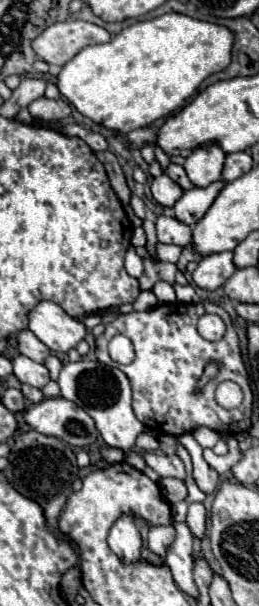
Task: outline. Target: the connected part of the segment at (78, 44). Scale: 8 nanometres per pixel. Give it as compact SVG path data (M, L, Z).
M67 19L63 23L49 25L35 41L33 49L35 53L45 59L49 65L63 67L83 45L95 45L103 41L111 41L111 33L95 23L79 21L79 19Z

